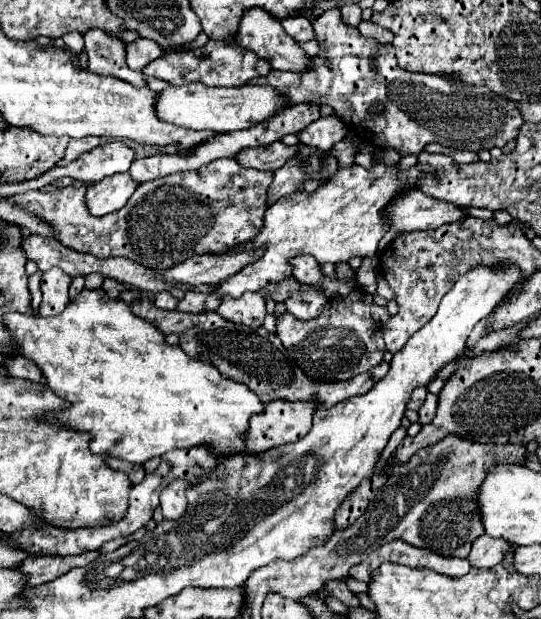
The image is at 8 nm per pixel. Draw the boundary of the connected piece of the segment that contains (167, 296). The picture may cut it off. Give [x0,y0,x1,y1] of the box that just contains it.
[154,292,176,310]

